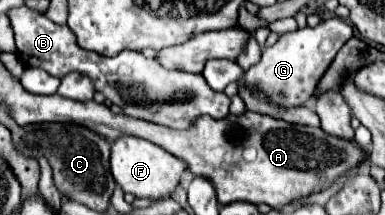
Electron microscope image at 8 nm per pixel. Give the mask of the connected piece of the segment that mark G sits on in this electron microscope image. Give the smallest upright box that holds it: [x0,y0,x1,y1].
[244,19,352,107]

